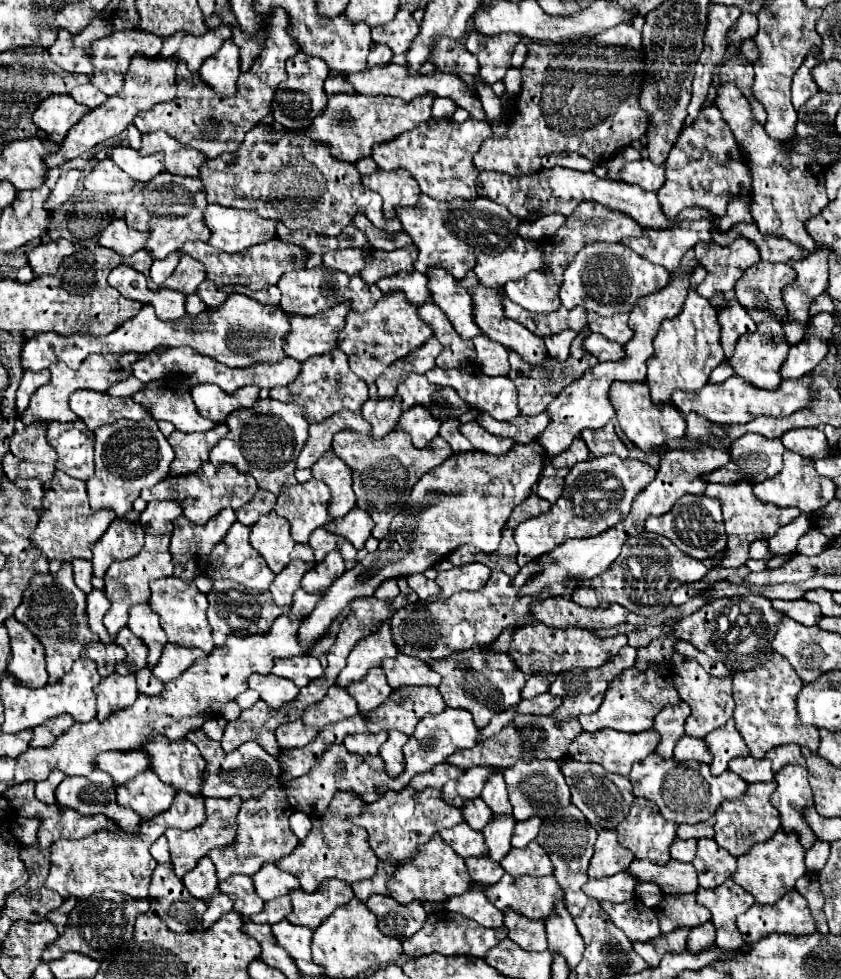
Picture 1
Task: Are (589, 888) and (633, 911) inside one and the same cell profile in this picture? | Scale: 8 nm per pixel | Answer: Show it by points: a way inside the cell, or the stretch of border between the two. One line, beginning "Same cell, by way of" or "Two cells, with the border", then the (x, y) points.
Two cells, with the border (600, 902), (609, 901), (614, 903), (623, 903), (627, 900), (637, 898)

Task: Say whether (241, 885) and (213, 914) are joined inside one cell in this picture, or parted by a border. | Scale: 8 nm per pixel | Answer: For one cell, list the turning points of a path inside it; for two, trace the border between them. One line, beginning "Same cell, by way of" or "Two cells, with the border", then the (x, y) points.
Two cells, with the border (218, 891), (221, 891), (223, 894), (234, 897), (234, 909)

